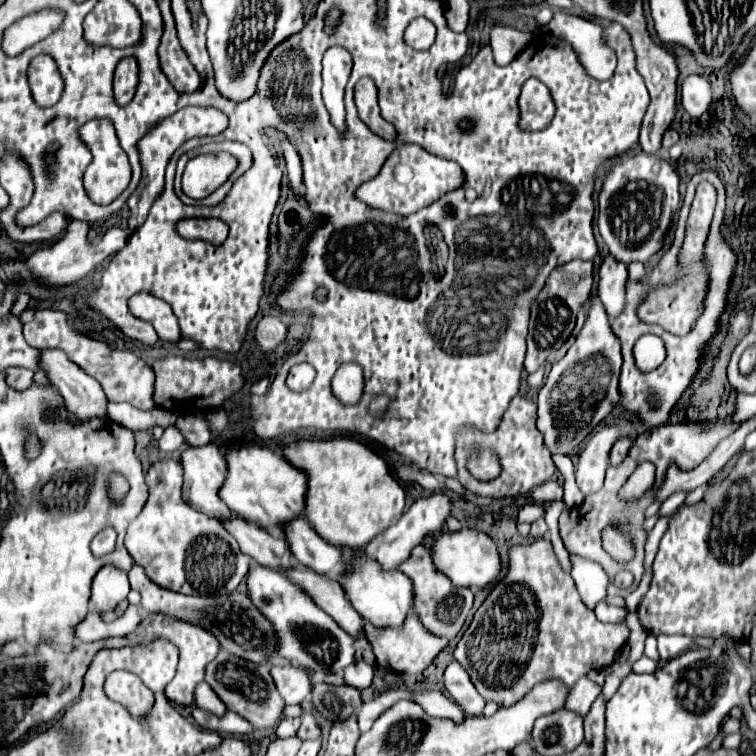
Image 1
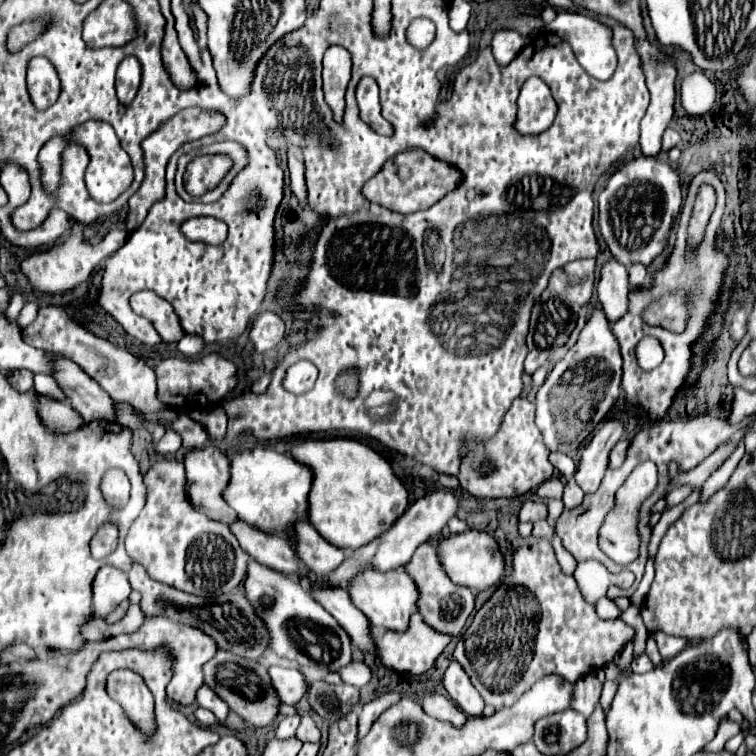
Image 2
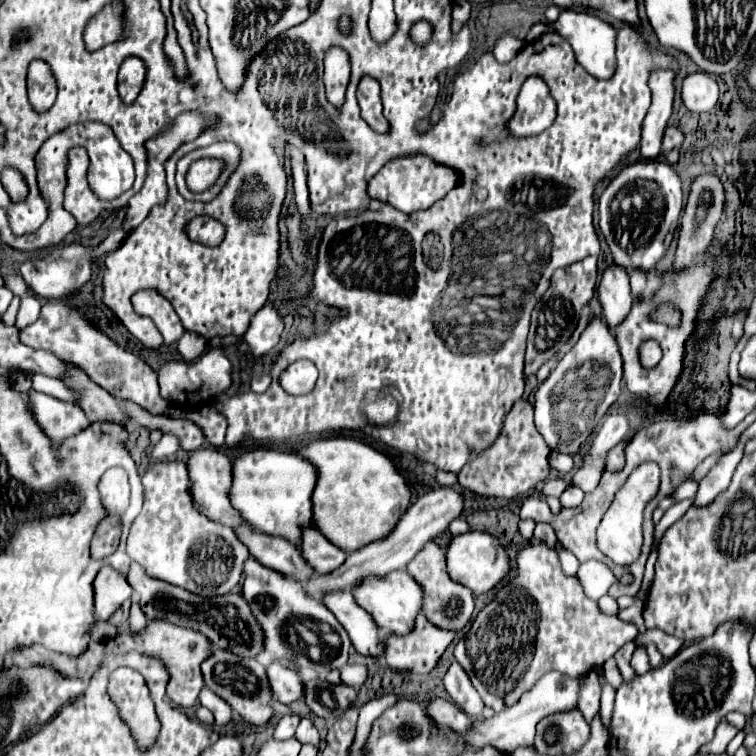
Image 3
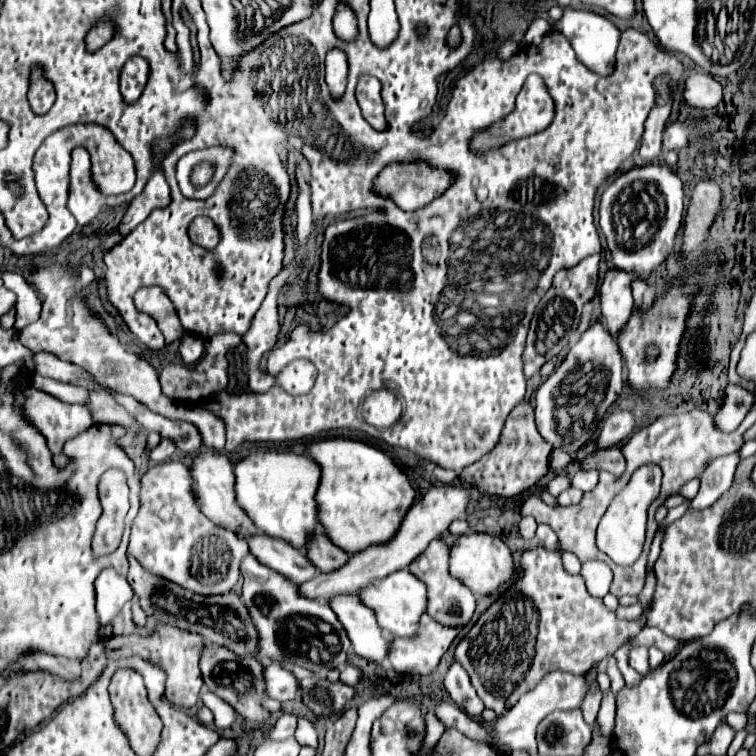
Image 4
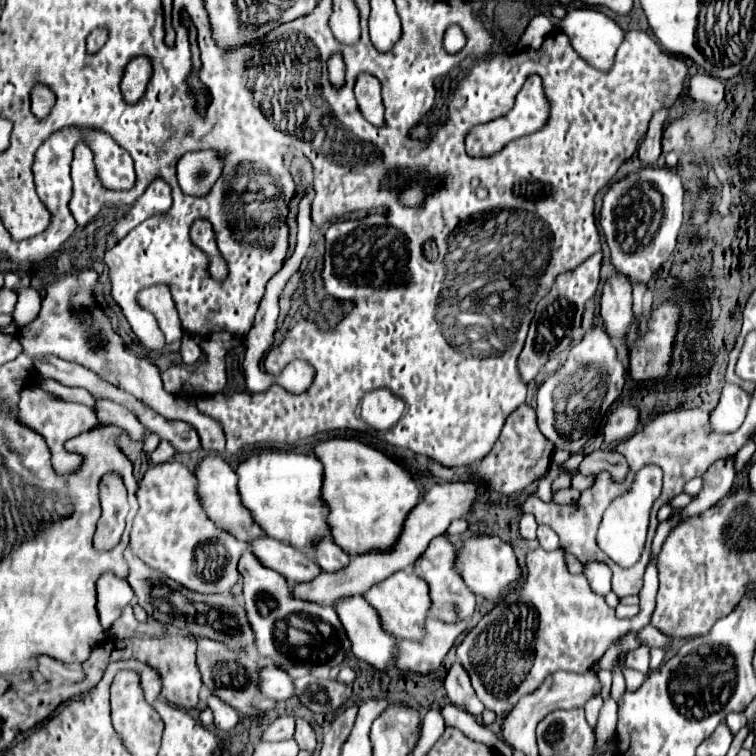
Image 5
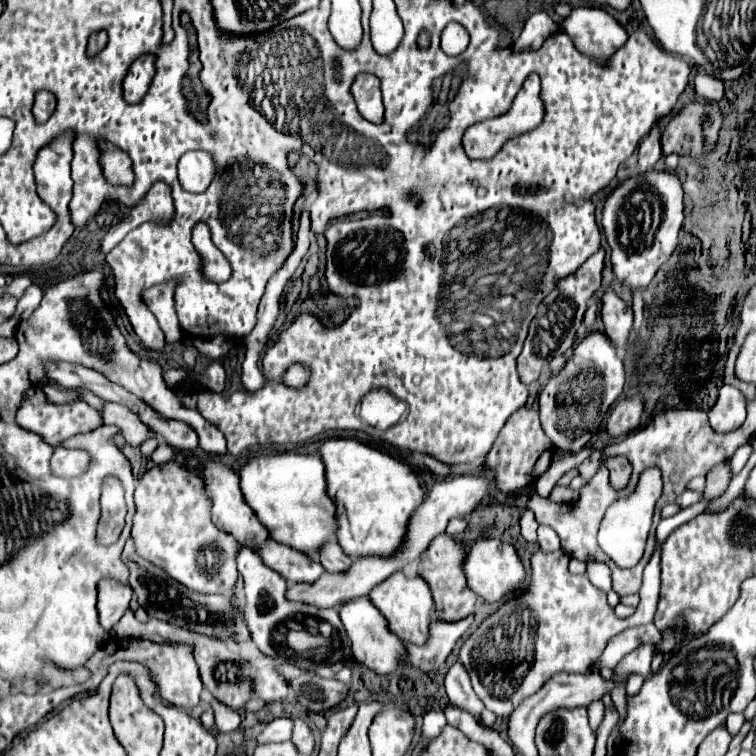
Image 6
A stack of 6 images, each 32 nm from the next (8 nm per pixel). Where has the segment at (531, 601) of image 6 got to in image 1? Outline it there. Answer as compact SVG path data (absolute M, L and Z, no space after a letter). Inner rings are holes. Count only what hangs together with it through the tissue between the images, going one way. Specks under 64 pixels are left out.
M538 538L528 546L514 546L510 550L508 574L476 610L472 624L454 650L454 658L466 668L472 684L486 702L504 706L512 694L530 692L534 684L548 680L550 674L566 674L566 686L572 688L592 668L610 666L620 648L626 646L628 636L630 630L626 624L604 624L596 618L594 610L582 602L572 576L560 568L550 540Z

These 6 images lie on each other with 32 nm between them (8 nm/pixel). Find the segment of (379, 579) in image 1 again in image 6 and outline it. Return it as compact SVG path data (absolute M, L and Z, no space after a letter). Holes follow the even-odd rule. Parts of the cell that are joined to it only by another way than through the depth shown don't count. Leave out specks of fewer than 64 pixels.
M402 570L388 576L388 580L380 582L372 592L370 592L370 600L372 604L384 612L384 616L390 622L390 628L404 640L410 644L424 644L428 640L428 624L434 612L434 600L432 600L432 592L426 584L426 580L422 580L420 576L416 578L408 578Z

